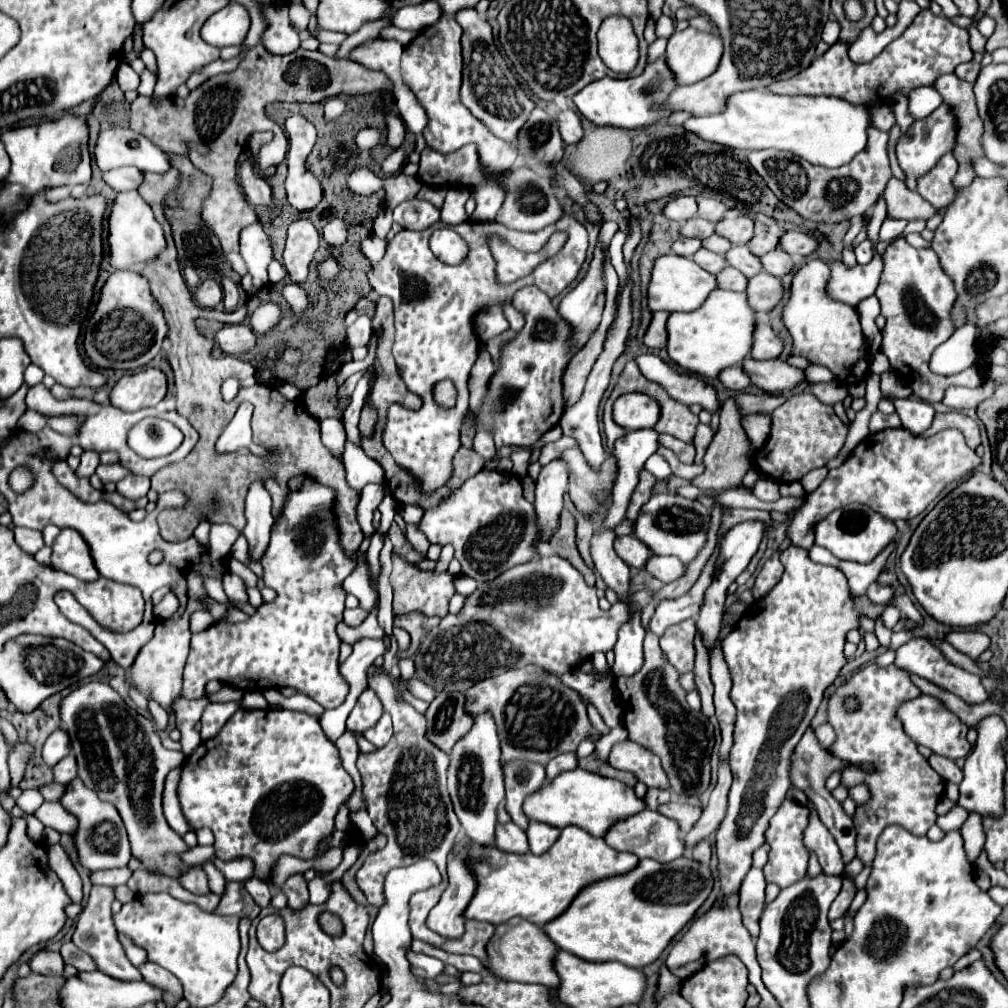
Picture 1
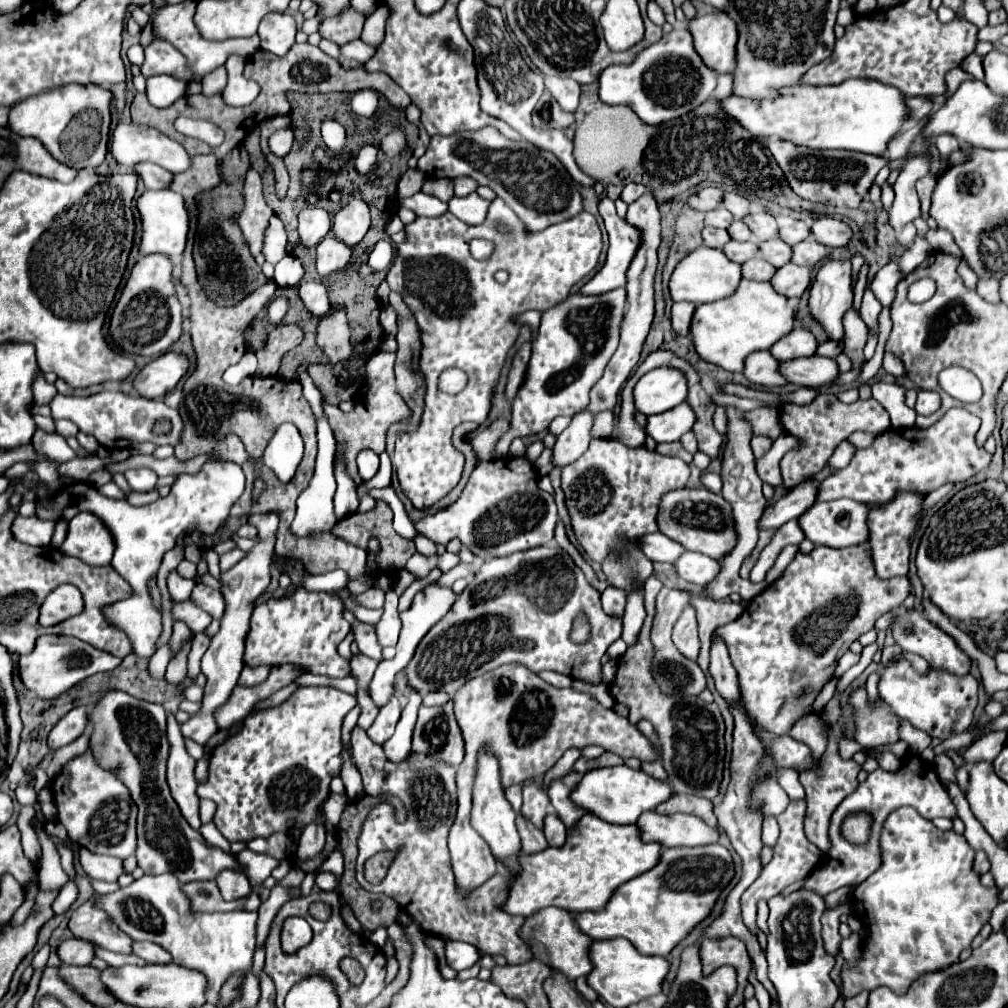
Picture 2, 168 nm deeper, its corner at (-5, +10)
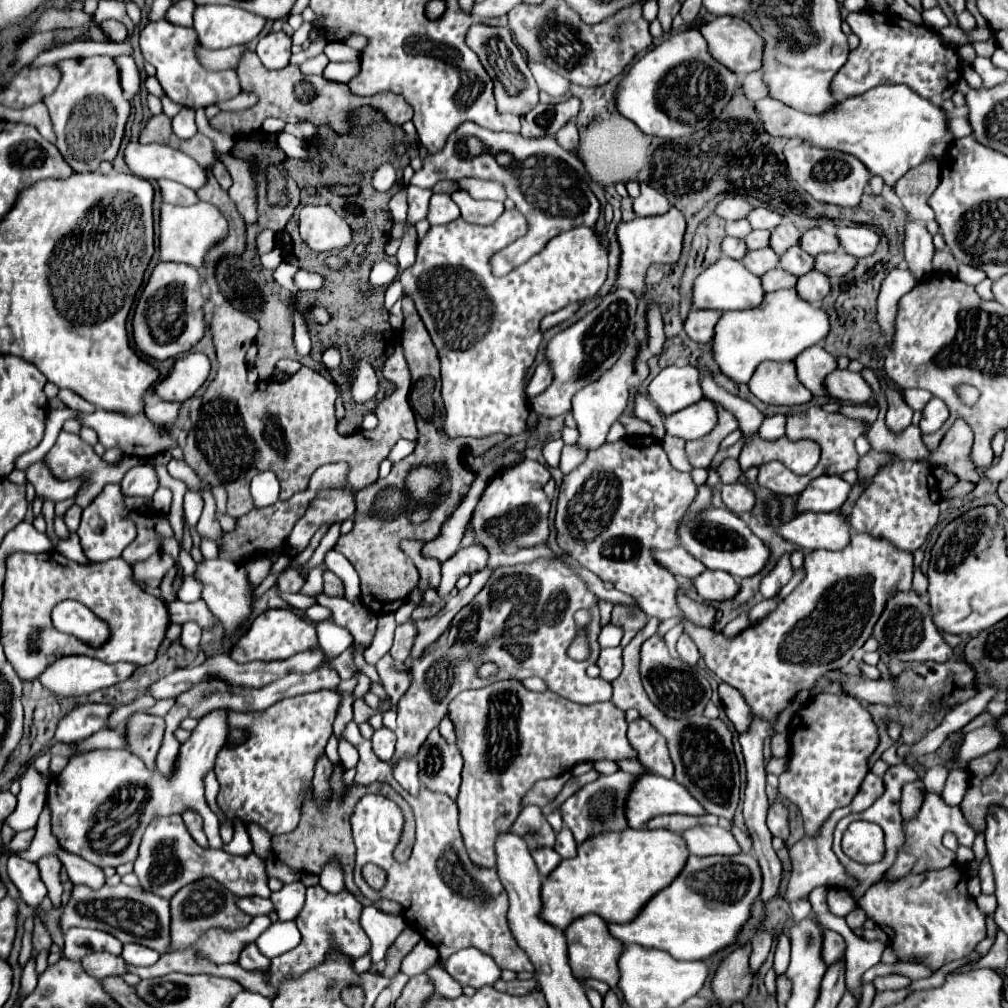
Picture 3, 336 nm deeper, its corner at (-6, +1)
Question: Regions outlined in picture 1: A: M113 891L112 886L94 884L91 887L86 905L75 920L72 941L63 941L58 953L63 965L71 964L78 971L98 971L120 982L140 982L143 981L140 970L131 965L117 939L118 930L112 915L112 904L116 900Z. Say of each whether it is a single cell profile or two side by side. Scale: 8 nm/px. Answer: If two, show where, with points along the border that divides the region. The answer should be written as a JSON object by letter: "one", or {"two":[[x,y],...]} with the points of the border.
{"A":{"two":[[71,941],[89,957],[96,970]]}}

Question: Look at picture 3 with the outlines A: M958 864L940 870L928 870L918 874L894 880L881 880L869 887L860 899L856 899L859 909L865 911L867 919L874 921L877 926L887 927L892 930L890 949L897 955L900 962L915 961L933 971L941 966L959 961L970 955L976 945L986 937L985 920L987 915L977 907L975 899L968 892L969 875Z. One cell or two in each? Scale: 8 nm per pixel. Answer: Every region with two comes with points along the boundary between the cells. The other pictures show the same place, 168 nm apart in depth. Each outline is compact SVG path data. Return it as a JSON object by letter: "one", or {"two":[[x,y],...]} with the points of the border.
{"A":"one"}

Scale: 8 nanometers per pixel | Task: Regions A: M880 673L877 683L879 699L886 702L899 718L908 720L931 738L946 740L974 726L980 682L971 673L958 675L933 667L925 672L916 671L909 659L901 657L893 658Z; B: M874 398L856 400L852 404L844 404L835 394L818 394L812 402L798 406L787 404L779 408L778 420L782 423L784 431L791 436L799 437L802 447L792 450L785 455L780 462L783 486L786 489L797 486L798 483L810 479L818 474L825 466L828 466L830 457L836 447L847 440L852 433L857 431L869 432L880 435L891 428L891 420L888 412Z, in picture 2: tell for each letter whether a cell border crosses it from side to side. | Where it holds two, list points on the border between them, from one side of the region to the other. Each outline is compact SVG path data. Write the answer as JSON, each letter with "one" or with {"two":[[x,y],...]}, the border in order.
{"A":"one","B":"one"}

